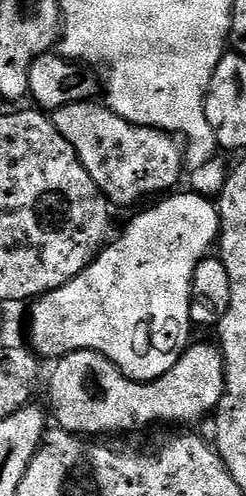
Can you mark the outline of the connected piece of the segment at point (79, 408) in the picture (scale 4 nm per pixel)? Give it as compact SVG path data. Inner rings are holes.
M195 341L176 360L172 372L164 372L151 382L133 382L124 376L102 354L94 350L77 350L65 354L53 363L54 371L50 374L50 406L52 415L61 429L79 436L106 436L102 434L130 434L134 422L138 426L150 426L153 422L198 422L202 417L213 415L218 408L218 401L226 392L226 365L221 349L217 345L209 346L206 342Z

